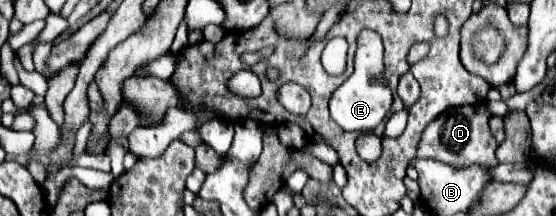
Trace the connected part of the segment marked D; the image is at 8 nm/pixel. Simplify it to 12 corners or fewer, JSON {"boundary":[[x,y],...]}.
{"boundary":[[486,103],[446,109],[416,159],[496,167]]}

